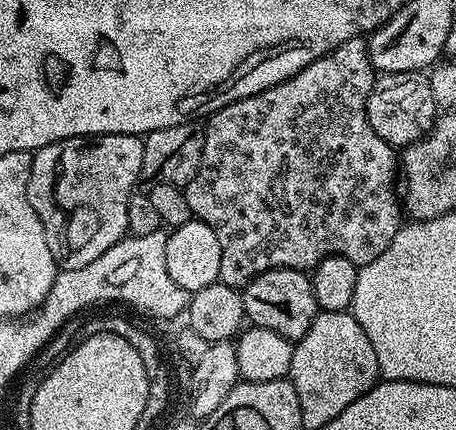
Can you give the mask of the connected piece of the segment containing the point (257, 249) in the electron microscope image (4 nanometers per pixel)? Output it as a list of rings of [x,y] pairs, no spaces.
[[[354,37],[345,43],[341,43],[341,47],[333,47],[333,51],[329,51],[321,59],[317,59],[313,63],[309,63],[309,67],[305,67],[301,71],[297,71],[297,75],[290,77],[288,81],[277,83],[273,87],[269,87],[265,91],[261,91],[257,95],[249,95],[245,99],[237,99],[233,103],[229,103],[225,107],[221,107],[216,113],[206,118],[205,128],[203,129],[203,154],[201,155],[201,167],[197,171],[197,175],[185,187],[187,198],[189,199],[189,211],[192,218],[197,221],[204,221],[209,227],[213,227],[213,231],[217,235],[217,243],[221,243],[221,271],[219,272],[219,281],[224,285],[234,285],[242,287],[251,281],[257,275],[261,275],[270,269],[301,269],[304,271],[314,270],[315,266],[321,263],[321,259],[329,256],[341,256],[349,259],[356,267],[362,267],[373,263],[373,259],[377,259],[377,255],[381,255],[381,251],[385,251],[385,247],[389,247],[389,243],[393,243],[393,235],[397,235],[397,231],[401,227],[399,221],[399,213],[401,217],[401,209],[395,206],[395,201],[391,198],[391,180],[397,177],[397,153],[389,143],[385,143],[385,139],[381,139],[377,135],[377,131],[373,131],[373,127],[369,127],[369,119],[367,118],[367,100],[373,91],[377,80],[377,71],[371,66],[369,59],[369,51],[367,50],[367,42],[363,37]]]

